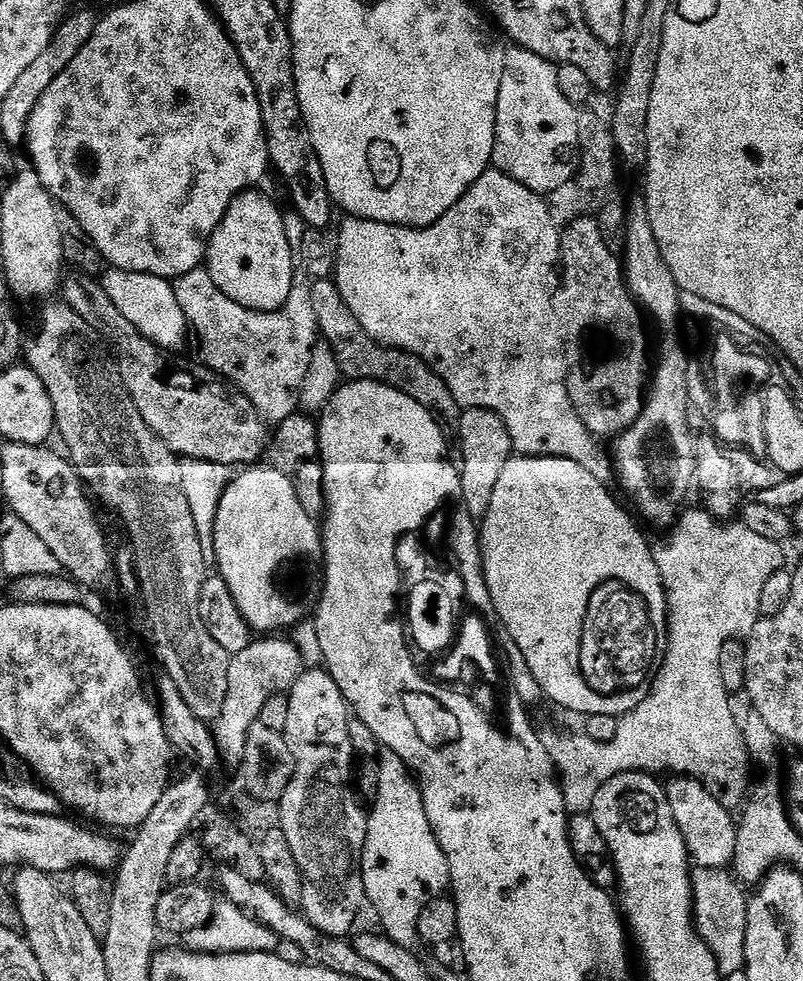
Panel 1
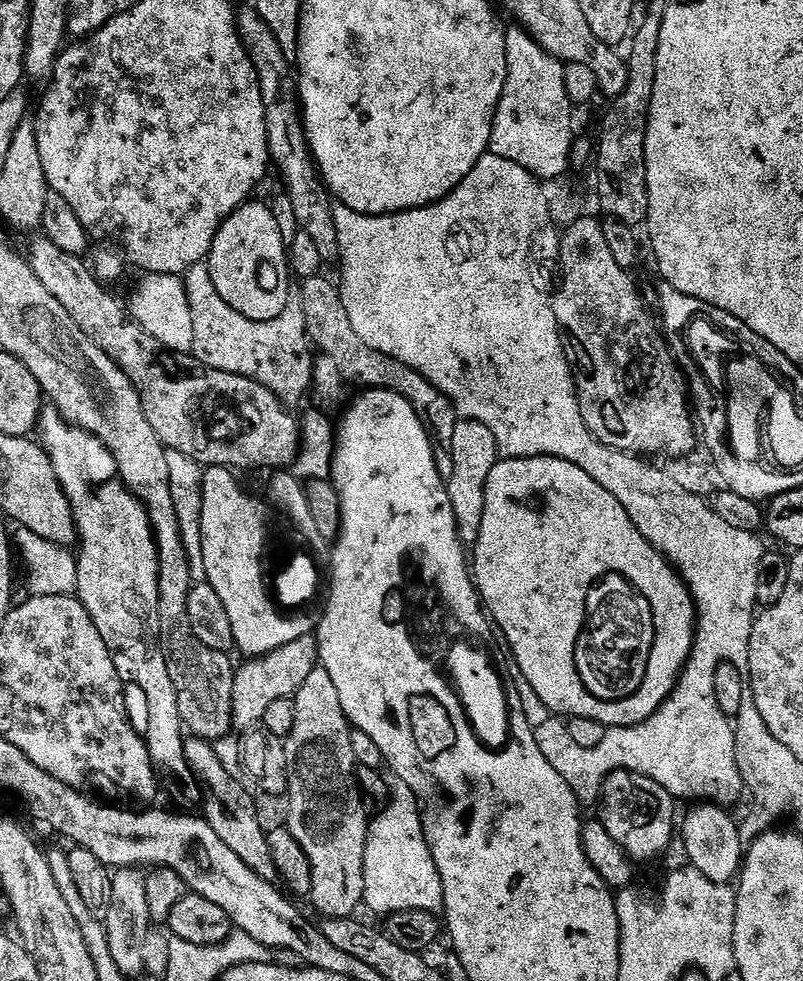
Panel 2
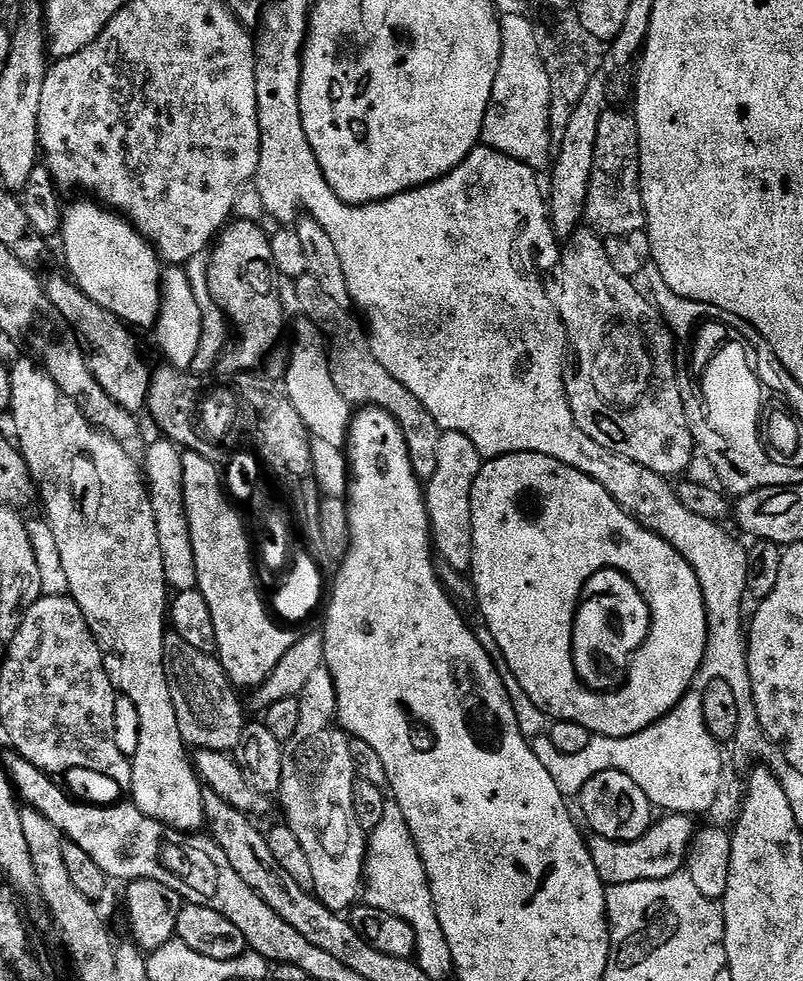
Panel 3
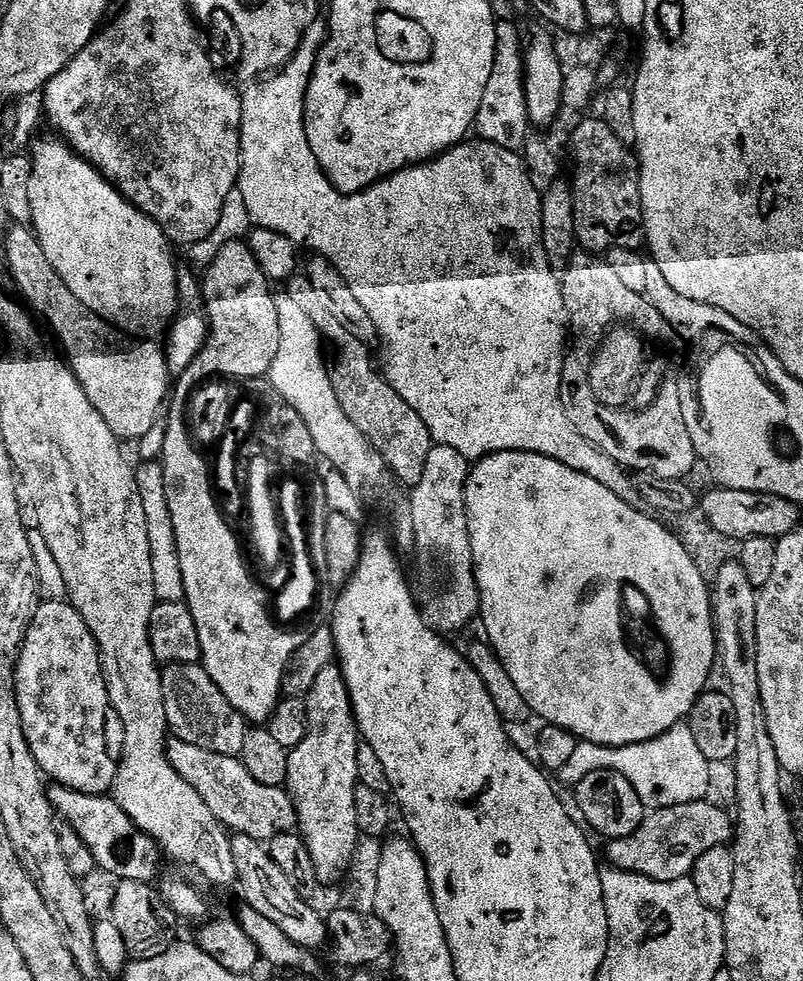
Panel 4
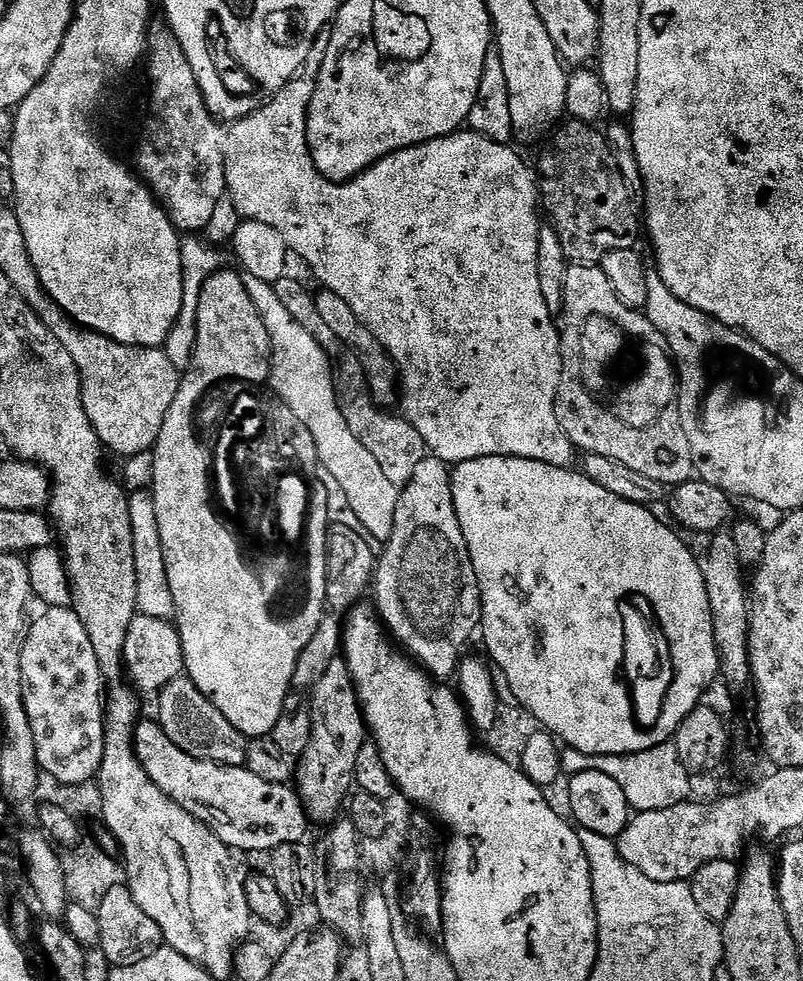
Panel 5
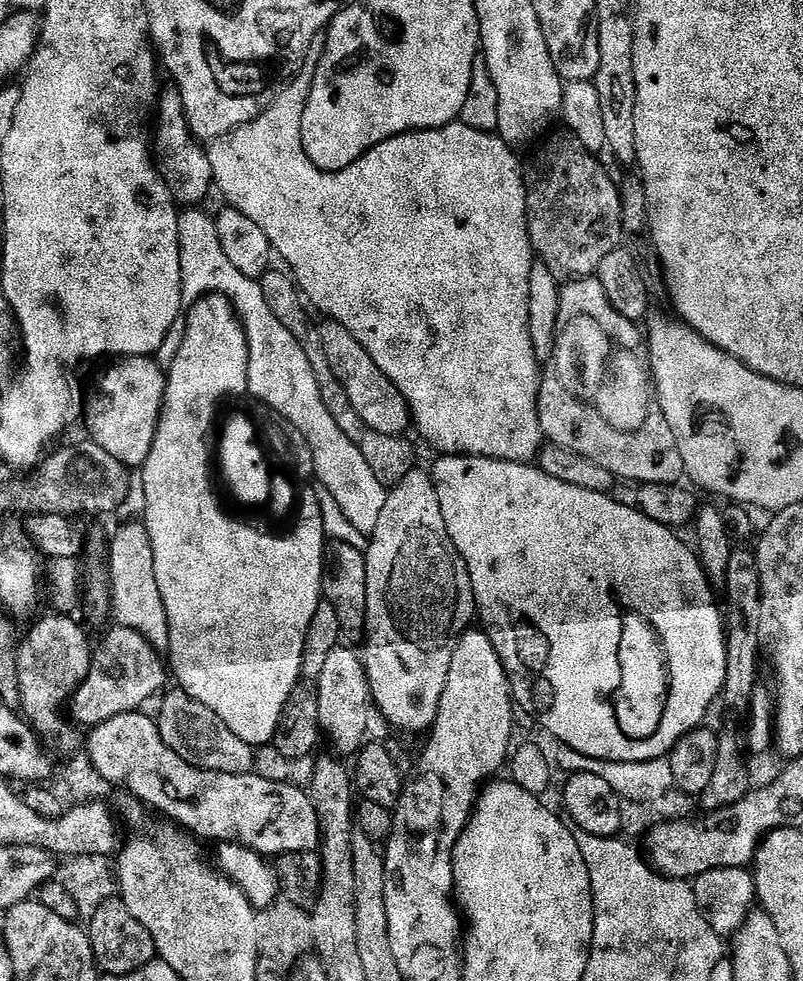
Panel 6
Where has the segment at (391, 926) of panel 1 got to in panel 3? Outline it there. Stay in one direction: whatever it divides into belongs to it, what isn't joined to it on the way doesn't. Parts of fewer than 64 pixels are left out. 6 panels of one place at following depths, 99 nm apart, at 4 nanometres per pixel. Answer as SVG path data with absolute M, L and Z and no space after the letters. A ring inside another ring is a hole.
M395 802L386 804L382 822L370 832L366 843L366 887L362 896L367 907L377 908L382 914L397 916L410 922L416 935L416 950L421 957L424 955L428 960L445 959L448 956L448 943L438 922L432 883L428 881L426 866L410 834L410 826L406 826L406 818Z

